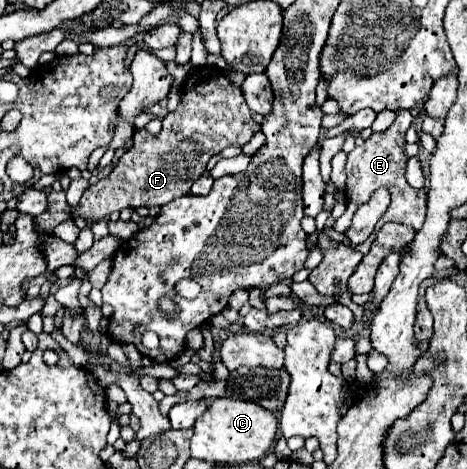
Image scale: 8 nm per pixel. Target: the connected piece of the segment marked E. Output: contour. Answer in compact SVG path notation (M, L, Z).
M399 110L395 122L385 130L385 132L373 132L371 138L363 142L363 146L355 146L347 154L347 190L345 190L345 200L347 200L347 210L357 210L361 204L369 202L373 192L377 188L387 188L391 192L391 206L383 214L383 218L377 222L375 232L389 220L413 226L419 230L425 220L425 188L415 190L409 186L405 178L405 168L407 168L407 156L405 156L405 132L411 126L411 114L409 110Z

